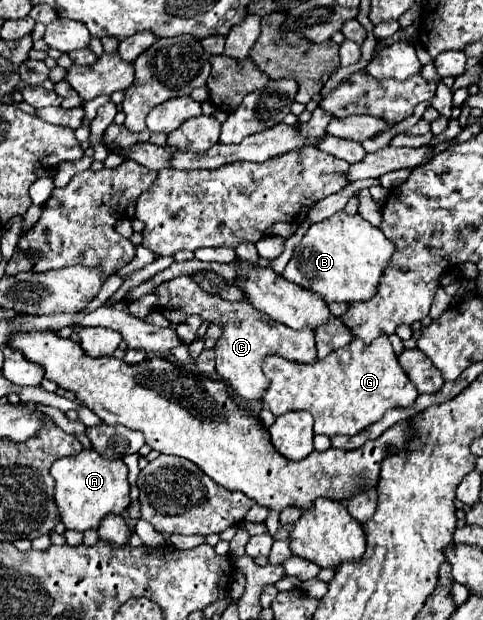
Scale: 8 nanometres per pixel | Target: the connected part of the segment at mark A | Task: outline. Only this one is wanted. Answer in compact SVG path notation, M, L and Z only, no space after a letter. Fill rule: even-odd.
M81 450L81 454L59 458L51 466L51 476L55 478L55 504L67 530L97 530L107 514L121 516L131 502L127 466L123 460L99 458L95 450Z

